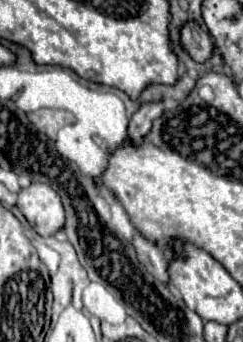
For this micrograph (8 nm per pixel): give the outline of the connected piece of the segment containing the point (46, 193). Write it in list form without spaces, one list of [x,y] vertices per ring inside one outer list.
[[[31,183],[27,189],[21,189],[17,207],[41,237],[51,237],[65,225],[61,199],[49,185]]]

